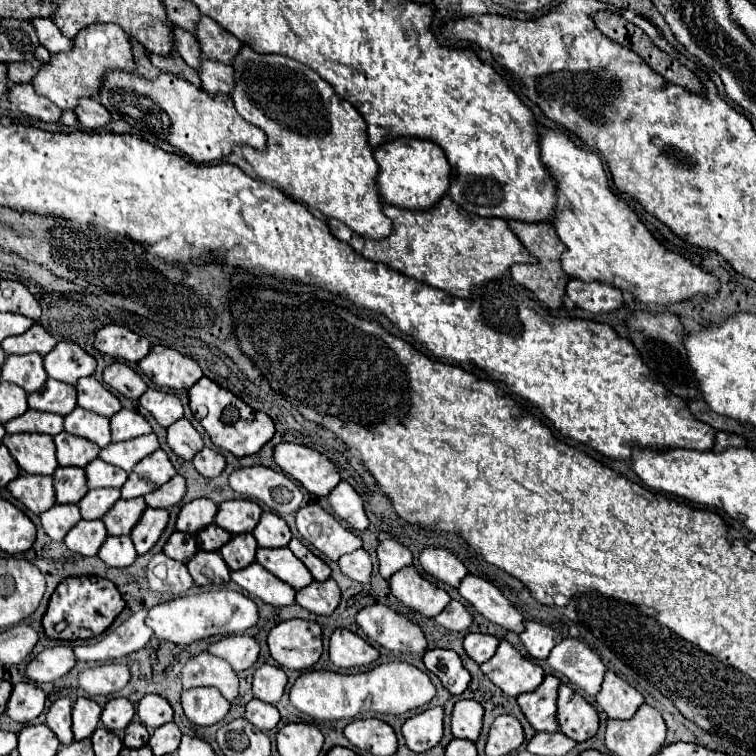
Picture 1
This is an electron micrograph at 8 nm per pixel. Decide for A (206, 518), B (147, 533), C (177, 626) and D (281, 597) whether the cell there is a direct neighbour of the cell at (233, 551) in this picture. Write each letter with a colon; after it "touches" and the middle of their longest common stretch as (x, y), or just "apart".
A: apart
B: apart
C: apart
D: touches (244, 567)

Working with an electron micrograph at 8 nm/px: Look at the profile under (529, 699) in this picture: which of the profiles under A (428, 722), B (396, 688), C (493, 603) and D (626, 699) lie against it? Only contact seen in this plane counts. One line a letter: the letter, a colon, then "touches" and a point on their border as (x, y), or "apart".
A: apart
B: apart
C: apart
D: apart

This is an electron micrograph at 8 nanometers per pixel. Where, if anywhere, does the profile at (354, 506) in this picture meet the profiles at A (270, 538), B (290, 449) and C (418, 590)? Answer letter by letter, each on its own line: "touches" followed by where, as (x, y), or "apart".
A: apart
B: touches (333, 487)
C: apart

